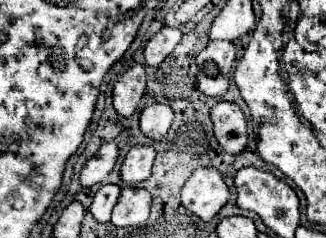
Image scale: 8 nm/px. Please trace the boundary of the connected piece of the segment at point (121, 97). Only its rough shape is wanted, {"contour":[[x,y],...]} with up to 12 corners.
{"contour":[[132,65],[114,85],[114,109],[130,117],[146,89],[146,71]]}

